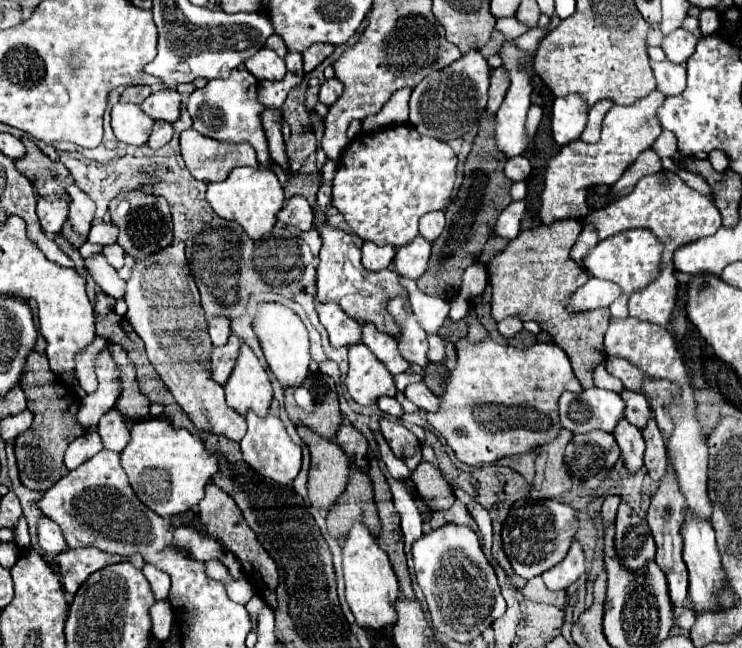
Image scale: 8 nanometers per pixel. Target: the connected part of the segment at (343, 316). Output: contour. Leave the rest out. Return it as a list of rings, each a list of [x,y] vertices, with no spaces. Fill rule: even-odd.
[[[317,303],[317,315],[329,333],[331,347],[355,345],[361,341],[359,323],[353,317],[349,317],[339,305]]]

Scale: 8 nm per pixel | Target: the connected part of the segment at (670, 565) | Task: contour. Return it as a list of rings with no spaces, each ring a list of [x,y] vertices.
[[[671,473],[669,479],[665,479],[661,483],[661,487],[657,489],[657,493],[651,499],[649,511],[647,511],[647,523],[649,529],[655,537],[657,543],[657,565],[663,569],[663,573],[667,575],[667,583],[669,583],[669,597],[673,601],[675,607],[685,607],[687,605],[687,585],[689,585],[689,575],[687,575],[687,567],[683,563],[681,557],[681,547],[683,547],[683,539],[681,539],[681,523],[683,523],[683,511],[685,511],[687,503],[685,497],[679,493],[679,485],[675,481],[675,475]]]

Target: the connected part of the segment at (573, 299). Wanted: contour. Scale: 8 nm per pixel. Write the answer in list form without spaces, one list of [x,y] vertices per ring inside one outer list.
[[[589,277],[589,281],[569,297],[567,311],[585,313],[599,307],[609,307],[617,297],[619,297],[619,287],[615,283]]]

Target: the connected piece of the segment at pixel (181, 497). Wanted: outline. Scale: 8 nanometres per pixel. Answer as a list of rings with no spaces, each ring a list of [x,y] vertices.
[[[161,419],[141,421],[131,427],[131,443],[121,451],[121,465],[129,477],[133,491],[137,493],[137,497],[149,509],[153,509],[157,515],[163,515],[163,517],[177,515],[177,513],[183,513],[183,511],[195,507],[203,499],[205,483],[211,479],[213,473],[217,473],[217,459],[207,453],[201,439],[193,437],[185,429],[177,431],[167,421],[161,421]]]

